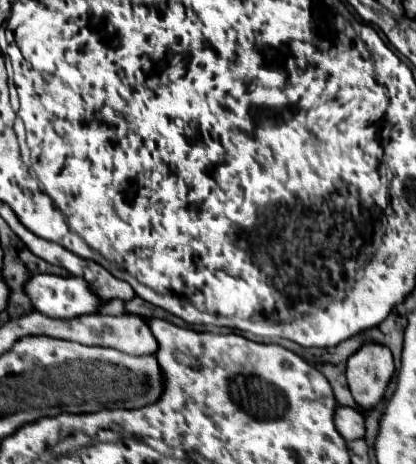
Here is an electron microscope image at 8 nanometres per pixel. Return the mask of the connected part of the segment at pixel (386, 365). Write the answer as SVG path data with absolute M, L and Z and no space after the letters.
M367 343L347 361L347 383L359 407L375 407L393 375L393 357L385 345Z

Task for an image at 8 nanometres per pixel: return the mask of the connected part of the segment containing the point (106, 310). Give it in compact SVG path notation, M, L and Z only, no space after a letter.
M113 299L109 303L101 306L98 313L101 315L121 315L125 312L124 302L121 299Z

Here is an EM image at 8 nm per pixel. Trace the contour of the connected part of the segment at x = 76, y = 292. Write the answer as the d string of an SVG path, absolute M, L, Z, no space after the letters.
M35 275L27 281L25 291L33 307L49 317L73 319L87 313L97 313L101 301L89 291L79 277Z

